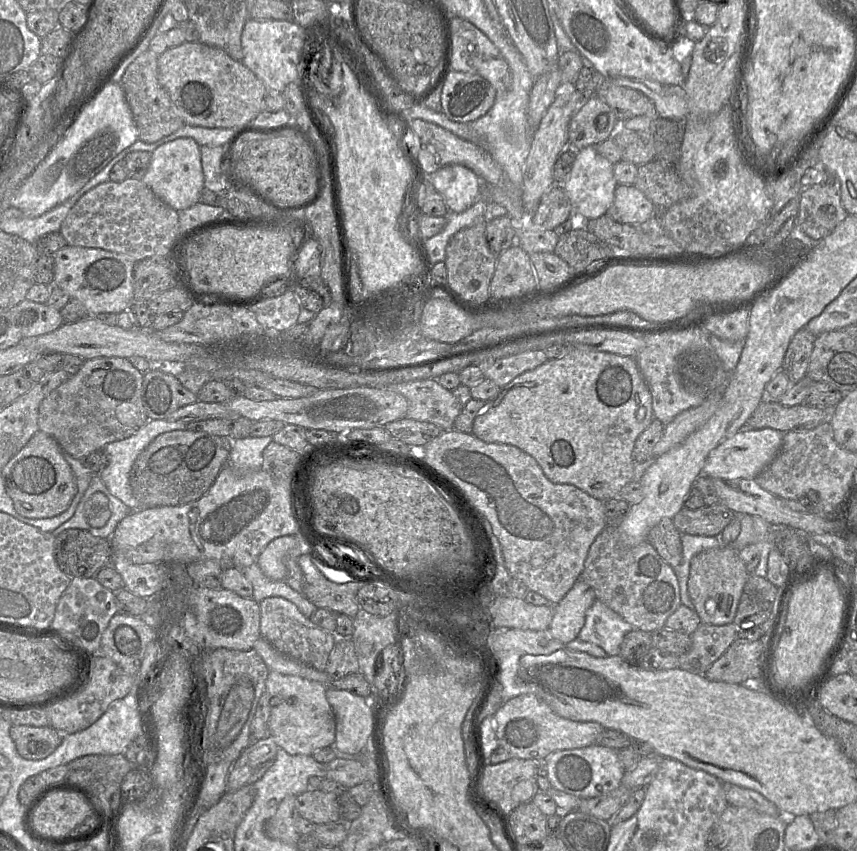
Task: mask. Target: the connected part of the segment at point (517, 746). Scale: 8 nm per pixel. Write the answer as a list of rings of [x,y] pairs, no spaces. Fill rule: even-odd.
[[[522,694],[504,702],[494,714],[496,737],[512,757],[544,761],[552,752],[591,746],[605,729],[597,722],[573,721],[557,715],[533,694]]]

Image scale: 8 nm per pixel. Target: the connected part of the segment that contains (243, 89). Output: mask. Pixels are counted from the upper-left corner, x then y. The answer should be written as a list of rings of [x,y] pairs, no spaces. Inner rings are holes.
[[[186,41],[159,55],[158,79],[169,95],[175,113],[184,124],[191,126],[238,128],[263,111],[267,95],[263,82],[241,61],[200,41]]]

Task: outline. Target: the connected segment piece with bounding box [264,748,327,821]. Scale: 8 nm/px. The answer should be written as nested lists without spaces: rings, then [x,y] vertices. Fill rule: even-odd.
[[[279,748],[277,753],[277,762],[273,765],[273,767],[277,767],[279,771],[273,778],[273,786],[276,787],[276,791],[274,791],[275,796],[275,804],[270,806],[268,801],[271,799],[269,798],[266,800],[265,806],[267,813],[267,821],[276,813],[277,808],[280,802],[287,796],[297,796],[303,792],[308,791],[308,788],[313,787],[309,784],[312,775],[318,776],[321,779],[326,778],[326,764],[320,763],[316,761],[312,755],[291,755],[287,753],[282,748]]]

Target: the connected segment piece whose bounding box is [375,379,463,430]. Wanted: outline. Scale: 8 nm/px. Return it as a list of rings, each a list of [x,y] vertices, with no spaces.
[[[419,379],[375,388],[386,388],[403,395],[408,400],[408,409],[405,417],[436,424],[443,430],[453,428],[454,421],[463,407],[452,391],[440,385],[436,379]]]

